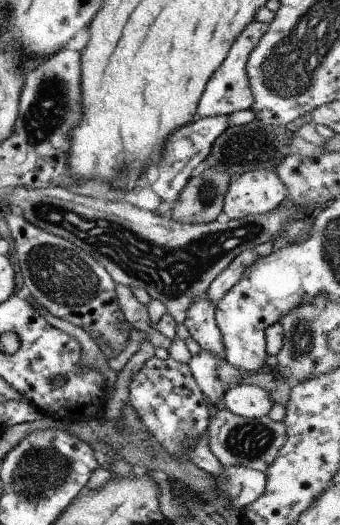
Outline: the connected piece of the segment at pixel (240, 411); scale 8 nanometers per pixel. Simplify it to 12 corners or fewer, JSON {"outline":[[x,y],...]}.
{"outline":[[242,384],[224,393],[221,407],[236,416],[266,416],[266,388]]}

